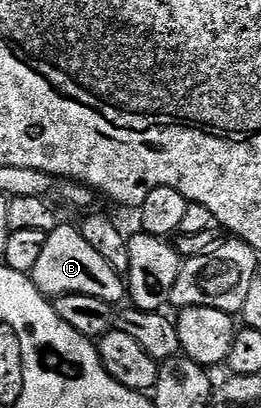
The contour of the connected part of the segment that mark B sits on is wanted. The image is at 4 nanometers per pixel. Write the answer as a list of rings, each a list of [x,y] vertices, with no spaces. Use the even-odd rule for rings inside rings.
[[[58,224],[54,230],[48,231],[47,244],[43,244],[43,252],[39,256],[39,261],[35,264],[31,277],[34,284],[41,289],[41,293],[46,296],[82,294],[83,296],[95,296],[104,302],[117,304],[120,303],[120,298],[124,299],[127,294],[126,279],[117,274],[115,268],[111,268],[111,264],[107,264],[107,260],[103,260],[103,256],[99,256],[99,252],[95,252],[95,248],[91,248],[91,244],[87,244],[87,240],[82,236],[76,225]]]

